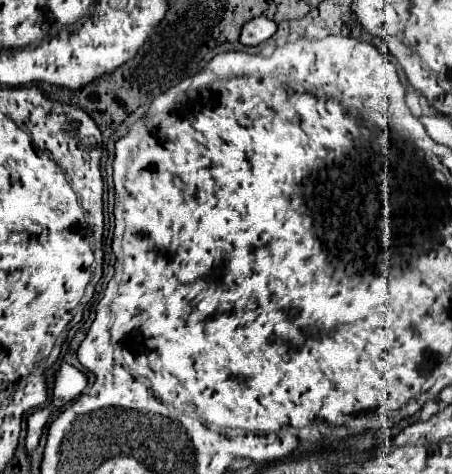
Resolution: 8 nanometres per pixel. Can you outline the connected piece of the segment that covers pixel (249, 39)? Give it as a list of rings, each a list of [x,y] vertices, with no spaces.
[[[255,17],[251,19],[243,31],[241,31],[241,43],[243,45],[249,45],[249,47],[257,47],[259,43],[267,41],[269,37],[273,37],[277,31],[277,23],[273,23],[271,19],[267,17]]]

